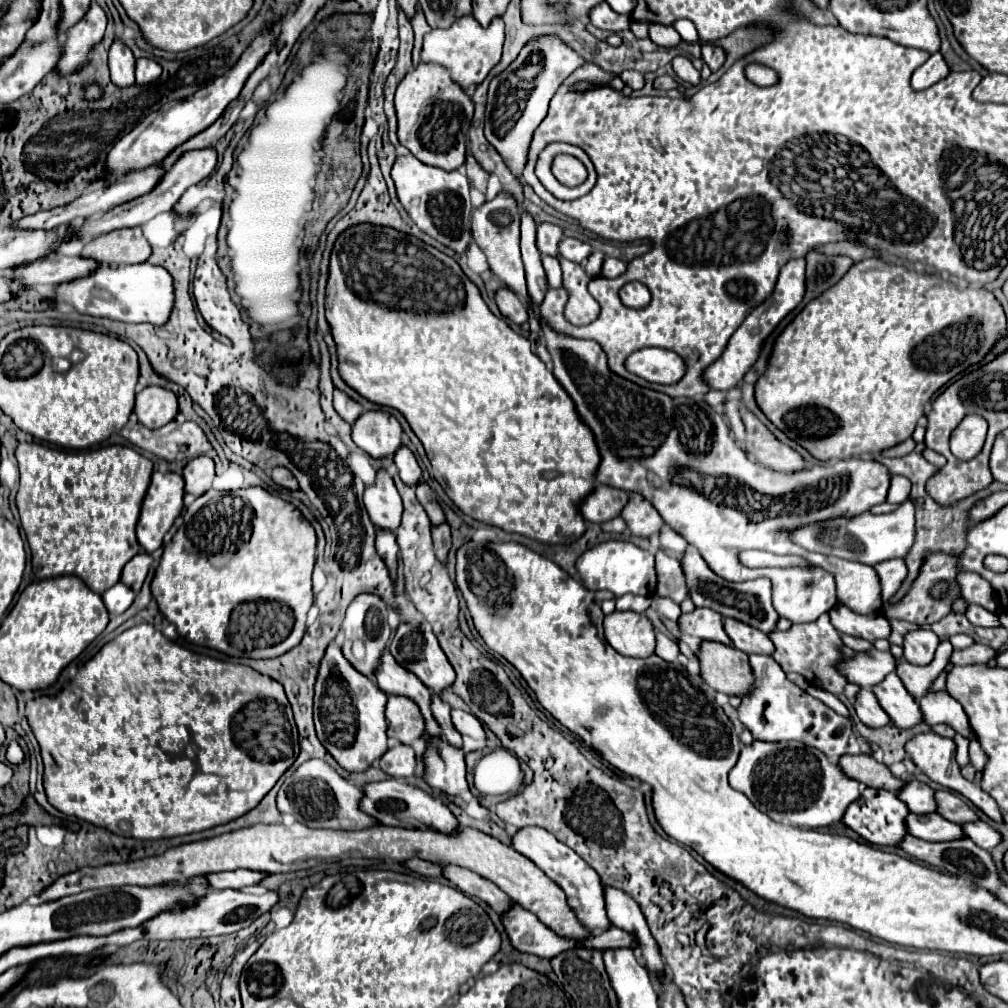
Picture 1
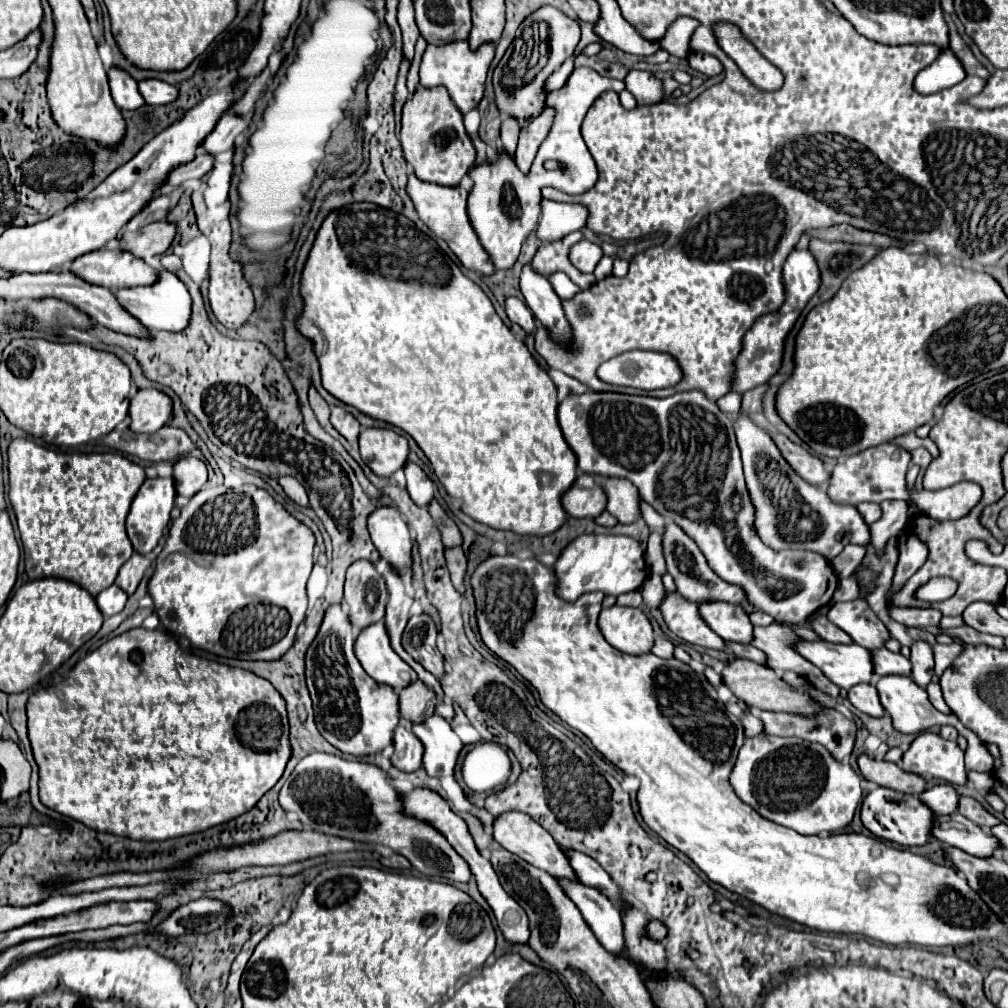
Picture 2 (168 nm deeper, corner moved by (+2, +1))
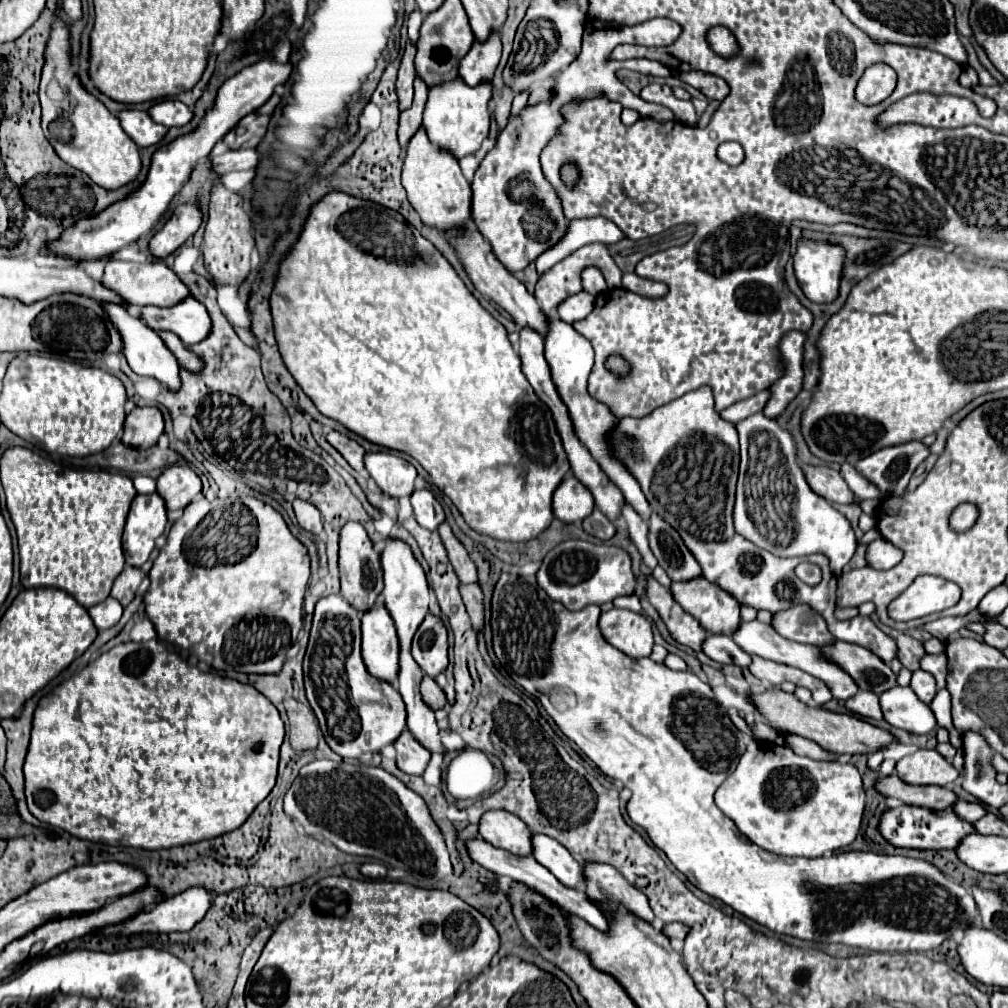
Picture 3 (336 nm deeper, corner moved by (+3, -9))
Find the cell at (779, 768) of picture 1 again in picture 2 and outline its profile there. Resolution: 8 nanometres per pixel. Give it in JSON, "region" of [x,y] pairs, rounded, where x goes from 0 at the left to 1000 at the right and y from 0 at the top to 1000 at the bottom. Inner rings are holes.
{"region":[[[752,728],[748,732],[740,732],[738,740],[732,746],[732,754],[724,768],[724,778],[730,786],[730,790],[746,800],[752,808],[758,812],[786,821],[794,827],[823,827],[829,823],[835,823],[843,817],[853,794],[855,794],[855,782],[853,782],[853,768],[845,764],[843,758],[829,756],[819,742],[808,736],[800,736],[794,732],[774,732],[764,728]]]}

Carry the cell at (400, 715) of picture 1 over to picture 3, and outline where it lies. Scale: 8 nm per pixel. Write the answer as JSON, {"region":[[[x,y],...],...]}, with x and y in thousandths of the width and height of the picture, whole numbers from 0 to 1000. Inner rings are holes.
{"region":[[[424,669],[420,671],[420,677],[418,677],[418,688],[420,688],[420,694],[424,700],[428,700],[430,704],[436,704],[436,702],[441,702],[443,700],[443,690],[441,687],[434,681],[434,677],[430,673],[426,673]]]}

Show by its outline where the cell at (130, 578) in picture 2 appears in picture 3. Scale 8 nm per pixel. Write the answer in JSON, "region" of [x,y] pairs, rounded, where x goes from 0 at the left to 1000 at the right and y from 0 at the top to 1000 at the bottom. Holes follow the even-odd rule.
{"region":[[[124,562],[110,583],[110,591],[116,593],[122,601],[126,601],[134,593],[134,587],[136,587],[138,579],[142,577],[142,573],[144,573],[144,569],[138,563]]]}

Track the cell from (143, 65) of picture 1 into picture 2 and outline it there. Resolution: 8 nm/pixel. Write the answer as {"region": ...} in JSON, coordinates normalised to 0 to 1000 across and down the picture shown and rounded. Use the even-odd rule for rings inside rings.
{"region":[[[157,77],[139,79],[139,81],[137,81],[137,89],[139,89],[141,97],[145,99],[145,103],[153,103],[153,105],[167,103],[167,101],[175,99],[175,95],[177,95],[175,85],[171,85],[171,83],[167,83],[167,81],[161,81],[161,79],[157,79]]]}

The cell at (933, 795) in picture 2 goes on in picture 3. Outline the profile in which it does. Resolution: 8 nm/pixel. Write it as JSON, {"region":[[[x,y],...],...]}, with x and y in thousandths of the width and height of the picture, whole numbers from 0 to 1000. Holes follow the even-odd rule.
{"region":[[[951,794],[945,804],[957,812],[959,815],[969,815],[971,812],[975,812],[979,808],[979,802],[975,798],[967,798],[967,796],[957,796],[957,794]]]}

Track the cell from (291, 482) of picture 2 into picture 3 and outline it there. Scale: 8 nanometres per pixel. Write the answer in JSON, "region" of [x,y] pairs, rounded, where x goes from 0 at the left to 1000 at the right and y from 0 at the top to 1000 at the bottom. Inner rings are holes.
{"region":[[[293,496],[291,498],[291,506],[293,506],[293,512],[295,512],[295,518],[301,526],[316,532],[320,528],[320,518],[318,518],[318,510],[313,502],[309,502],[307,498],[301,498],[301,496]]]}

